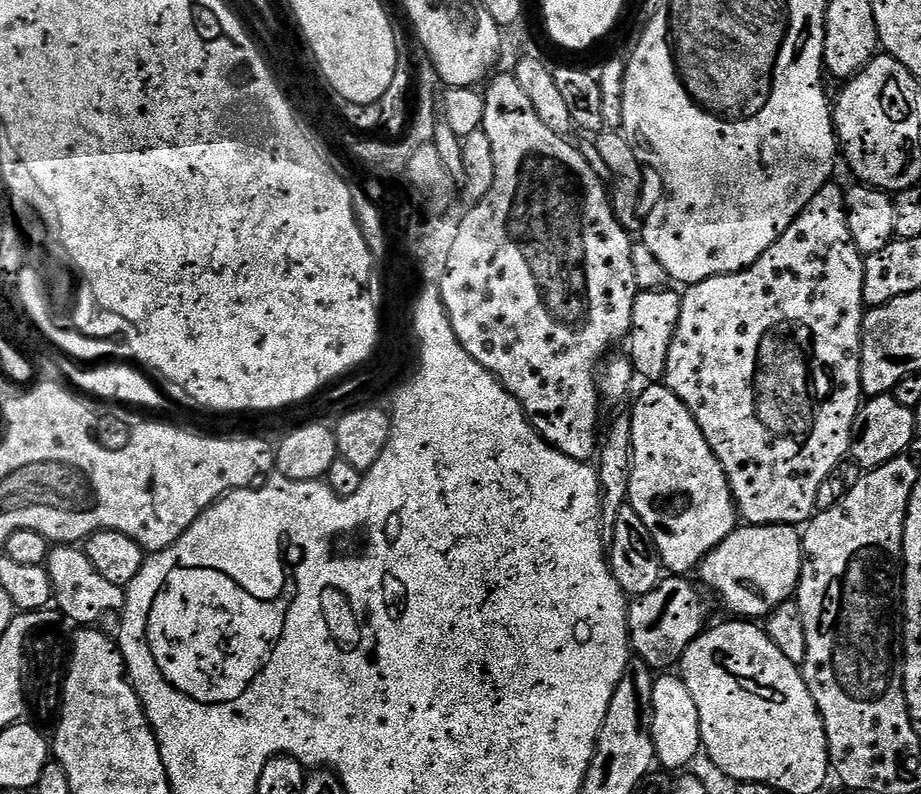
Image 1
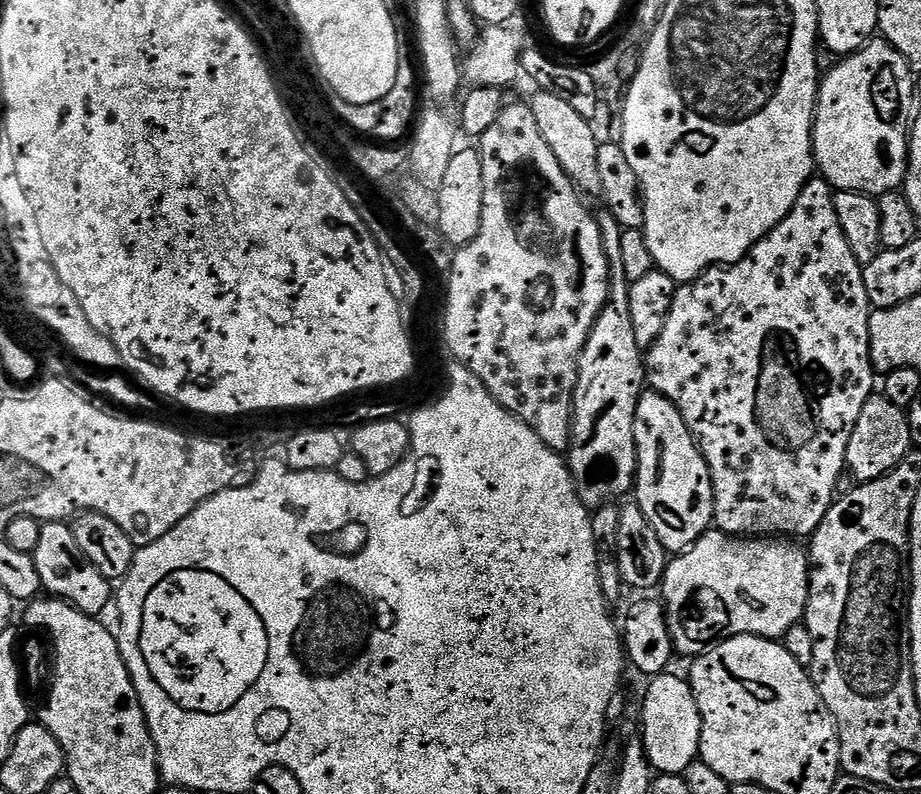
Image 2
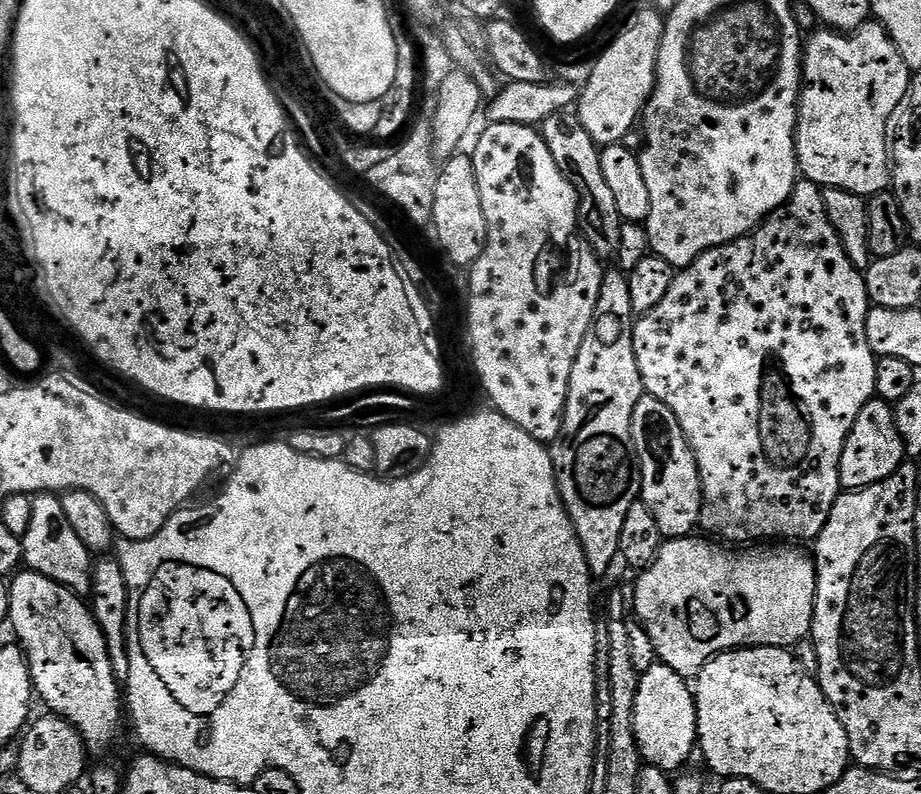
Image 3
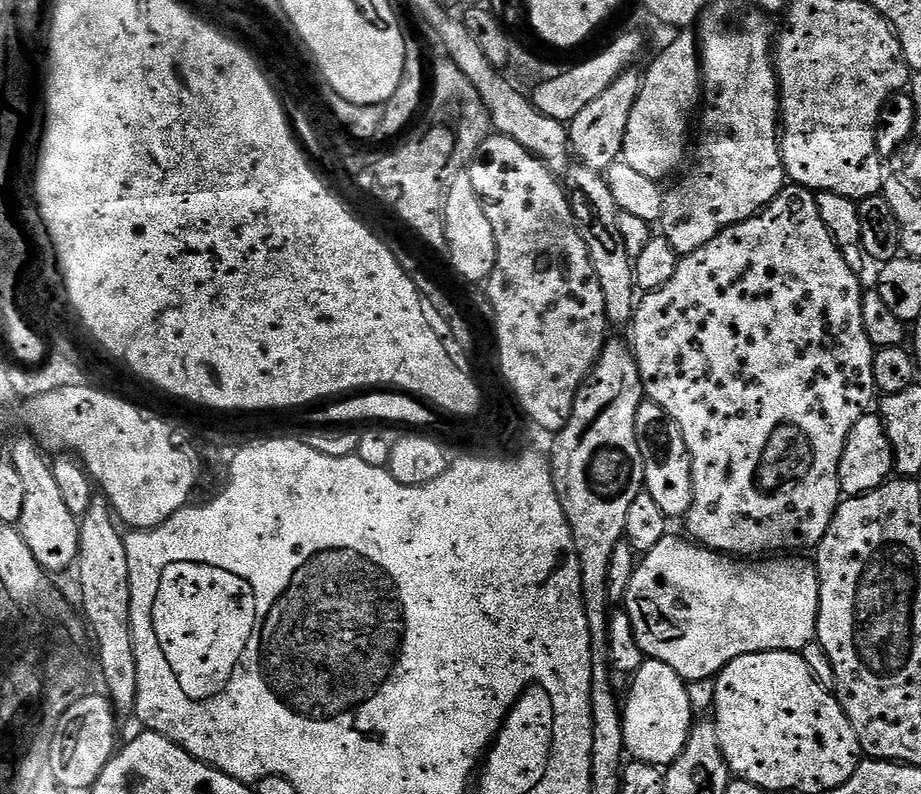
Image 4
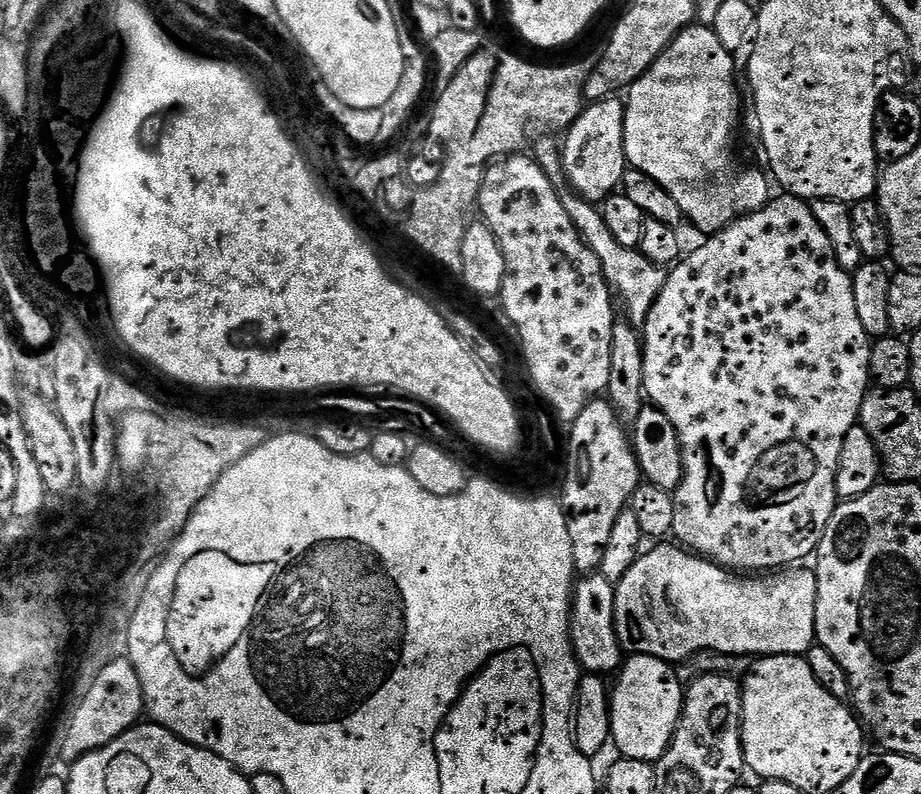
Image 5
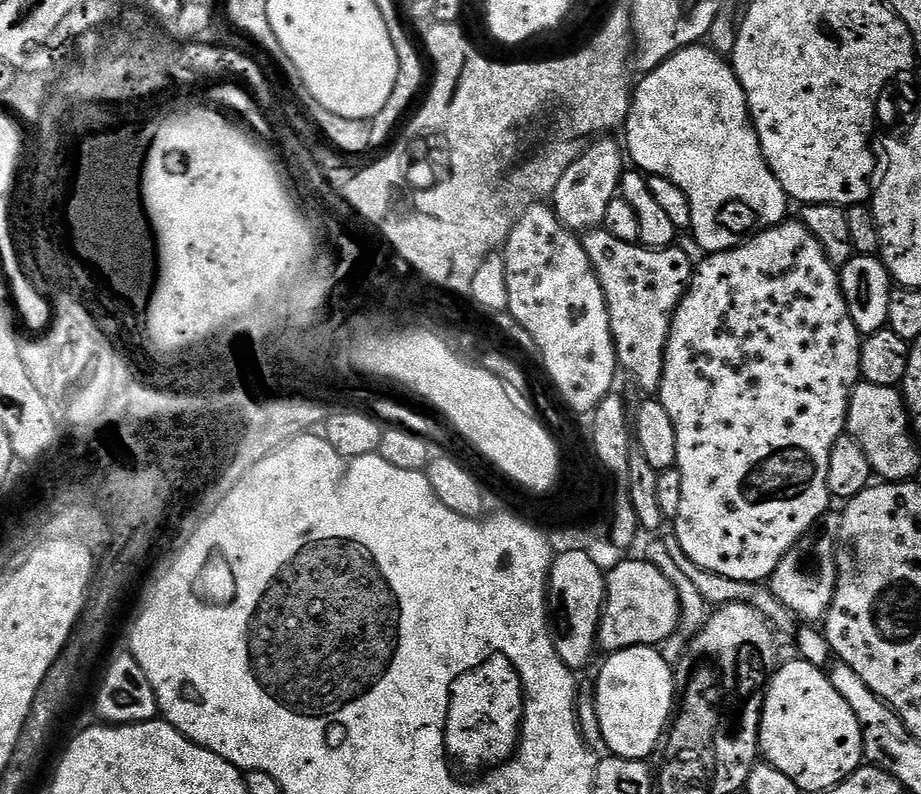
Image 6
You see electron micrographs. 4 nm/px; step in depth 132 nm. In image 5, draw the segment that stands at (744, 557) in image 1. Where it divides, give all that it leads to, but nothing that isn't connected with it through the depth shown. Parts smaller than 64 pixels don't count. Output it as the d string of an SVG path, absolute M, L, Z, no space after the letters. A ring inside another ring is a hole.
M660 542L650 554L638 557L634 566L626 570L626 578L616 585L614 618L621 648L637 656L653 656L669 662L689 661L700 652L753 658L804 656L817 643L816 574L809 569L807 572L804 566L792 566L783 574L756 574L745 578L675 543Z

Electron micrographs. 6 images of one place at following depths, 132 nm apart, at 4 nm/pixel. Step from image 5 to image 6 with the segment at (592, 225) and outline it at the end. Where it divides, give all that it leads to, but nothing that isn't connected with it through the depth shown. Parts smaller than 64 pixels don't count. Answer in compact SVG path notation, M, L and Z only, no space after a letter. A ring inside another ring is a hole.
M589 230L583 233L584 249L596 272L598 282L602 286L602 294L606 298L606 306L610 314L610 330L616 343L617 365L644 391L652 394L662 382L664 369L664 351L670 334L670 326L678 306L682 302L688 283L692 281L694 262L686 258L686 254L678 246L670 248L645 248L643 244L627 244L618 242L614 234L603 230Z

